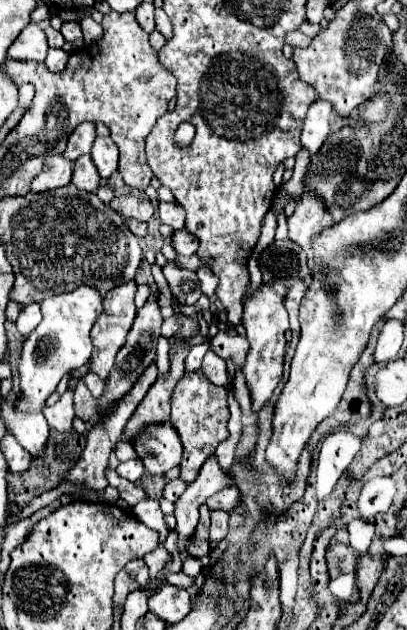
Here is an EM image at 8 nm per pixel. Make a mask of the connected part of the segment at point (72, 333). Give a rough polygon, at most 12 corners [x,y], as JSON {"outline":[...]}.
{"outline":[[102,295],[44,299],[20,355],[18,411],[42,413],[88,363]]}

